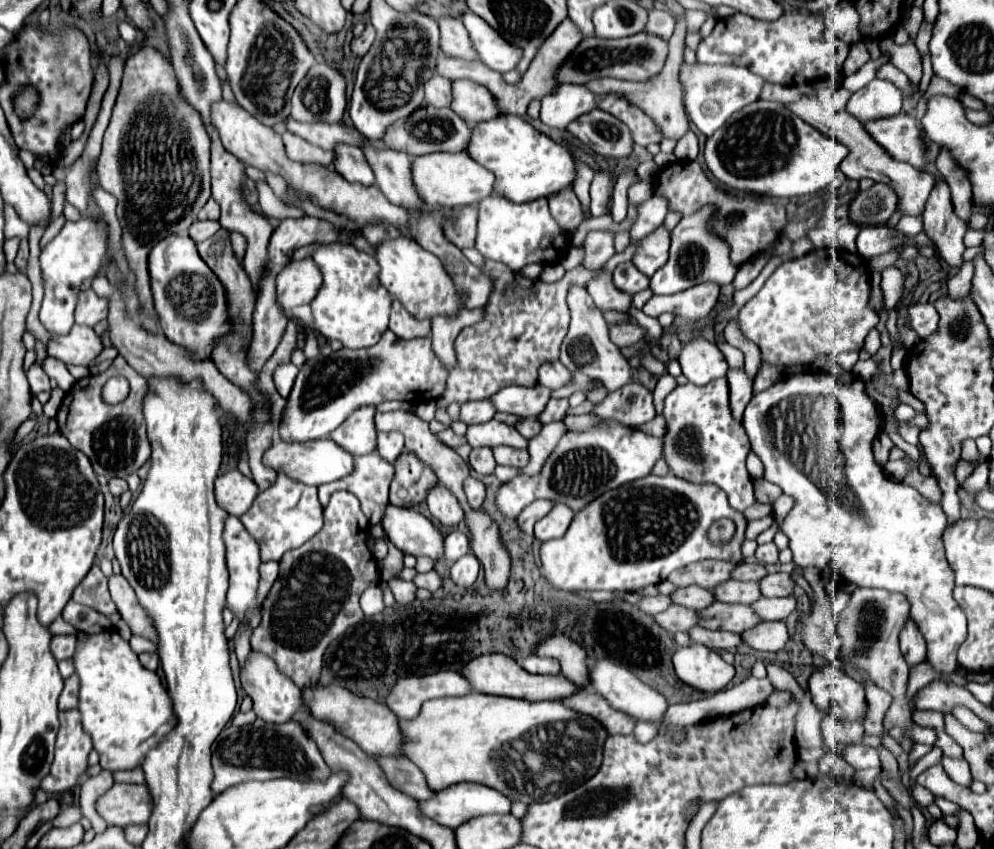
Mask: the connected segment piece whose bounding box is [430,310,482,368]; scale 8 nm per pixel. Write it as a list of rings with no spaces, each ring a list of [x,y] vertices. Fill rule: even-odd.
[[[456,310],[452,316],[434,316],[432,318],[432,350],[448,366],[454,368],[454,340],[464,326],[472,326],[482,320],[482,310]]]

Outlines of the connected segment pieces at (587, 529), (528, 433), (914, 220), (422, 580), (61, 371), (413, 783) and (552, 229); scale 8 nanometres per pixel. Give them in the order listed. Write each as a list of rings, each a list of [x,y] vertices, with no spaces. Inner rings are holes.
[[[672,474],[668,476],[646,476],[630,484],[610,490],[596,498],[580,510],[568,532],[562,538],[548,540],[540,548],[540,576],[556,590],[562,592],[592,592],[592,590],[610,590],[610,592],[636,592],[650,584],[664,582],[674,570],[688,566],[700,560],[732,560],[740,562],[740,544],[744,540],[746,518],[730,508],[726,494],[718,486],[698,486],[692,482],[682,482]],[[730,518],[736,524],[734,536],[724,544],[714,544],[708,538],[708,530],[716,520]]]
[[[522,418],[516,426],[514,426],[524,438],[534,438],[534,434],[538,434],[540,432],[540,428],[542,428],[542,424],[538,422],[538,420],[532,420],[532,418]],[[534,426],[536,426],[536,430],[534,430]]]
[[[922,215],[903,216],[895,228],[904,232],[904,234],[910,234],[910,236],[913,237],[923,231]]]
[[[430,570],[430,572],[426,572],[426,574],[416,574],[412,582],[414,582],[418,588],[426,588],[426,590],[434,592],[434,590],[440,586],[440,576],[438,576],[434,570]]]
[[[46,358],[42,366],[44,366],[46,374],[48,374],[50,378],[54,378],[54,380],[58,382],[58,386],[60,386],[64,392],[70,390],[70,384],[74,384],[74,378],[72,378],[72,374],[66,370],[66,366],[64,366],[62,362],[52,360],[52,358]]]
[[[394,756],[378,758],[378,762],[386,770],[386,776],[394,788],[414,796],[416,800],[430,800],[436,794],[436,790],[428,786],[426,776],[422,774],[422,770],[418,770],[418,766],[414,766],[414,762],[406,762],[406,758]]]
[[[490,196],[478,204],[478,236],[476,250],[490,260],[498,260],[510,266],[514,272],[520,272],[528,264],[560,264],[570,248],[568,230],[554,222],[548,200],[538,198],[532,202],[516,204],[504,196]]]

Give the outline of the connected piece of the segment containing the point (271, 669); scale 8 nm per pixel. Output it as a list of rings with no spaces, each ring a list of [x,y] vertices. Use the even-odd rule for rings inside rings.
[[[252,654],[248,656],[246,668],[240,674],[242,680],[242,688],[246,690],[246,694],[254,700],[254,712],[258,718],[274,722],[274,724],[284,724],[290,722],[294,718],[294,714],[304,706],[302,704],[302,690],[298,686],[294,686],[294,682],[290,682],[288,676],[280,674],[276,670],[276,664],[264,656],[264,654]]]

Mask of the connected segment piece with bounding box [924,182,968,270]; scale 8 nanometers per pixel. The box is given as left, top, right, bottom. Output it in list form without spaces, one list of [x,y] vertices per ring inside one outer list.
[[[938,182],[924,208],[924,232],[936,244],[940,256],[954,270],[958,270],[964,262],[962,254],[966,248],[962,244],[962,238],[966,230],[966,222],[954,214],[948,186],[944,182]]]

